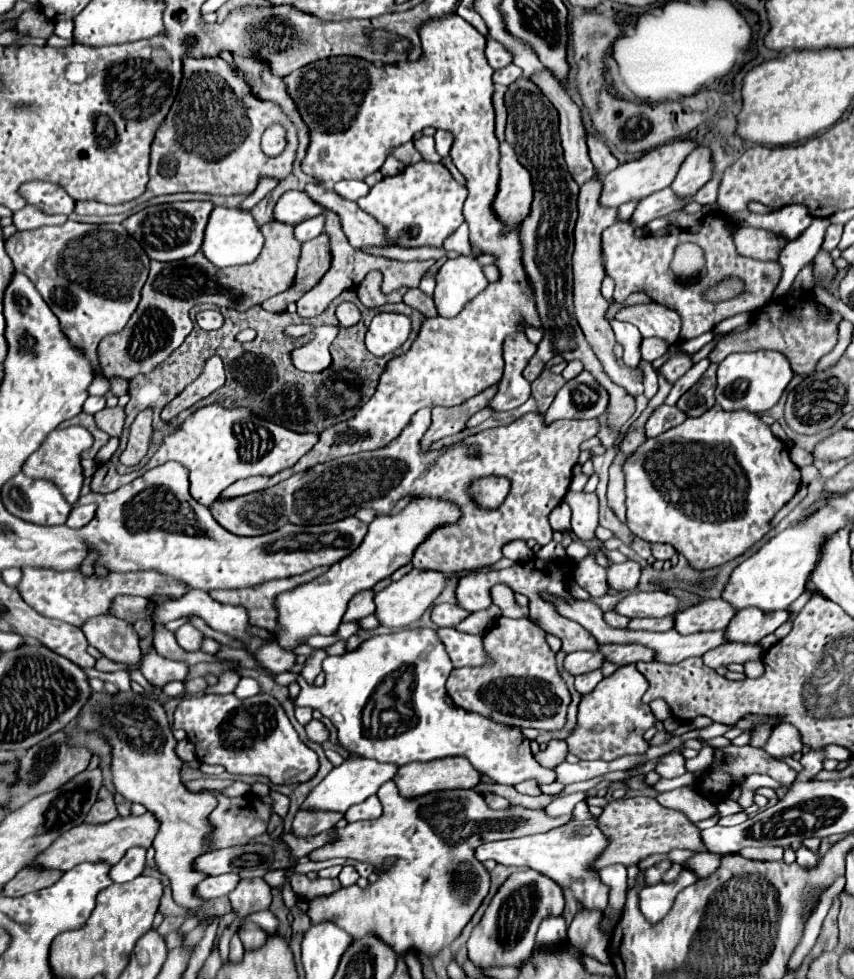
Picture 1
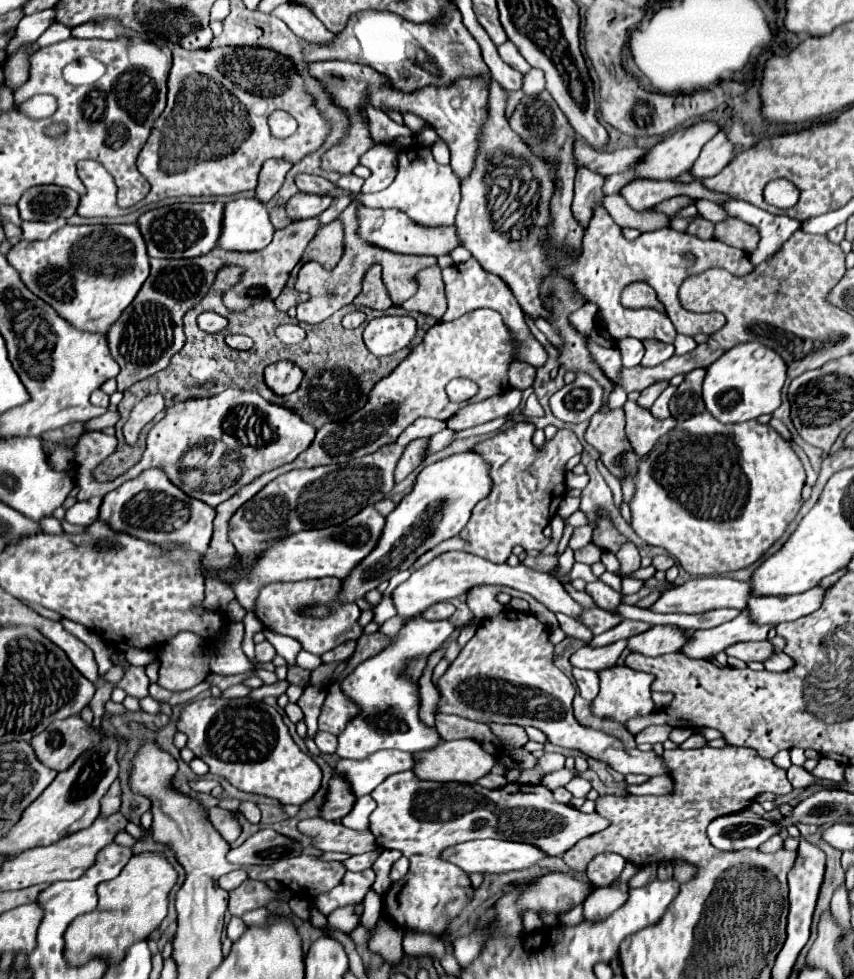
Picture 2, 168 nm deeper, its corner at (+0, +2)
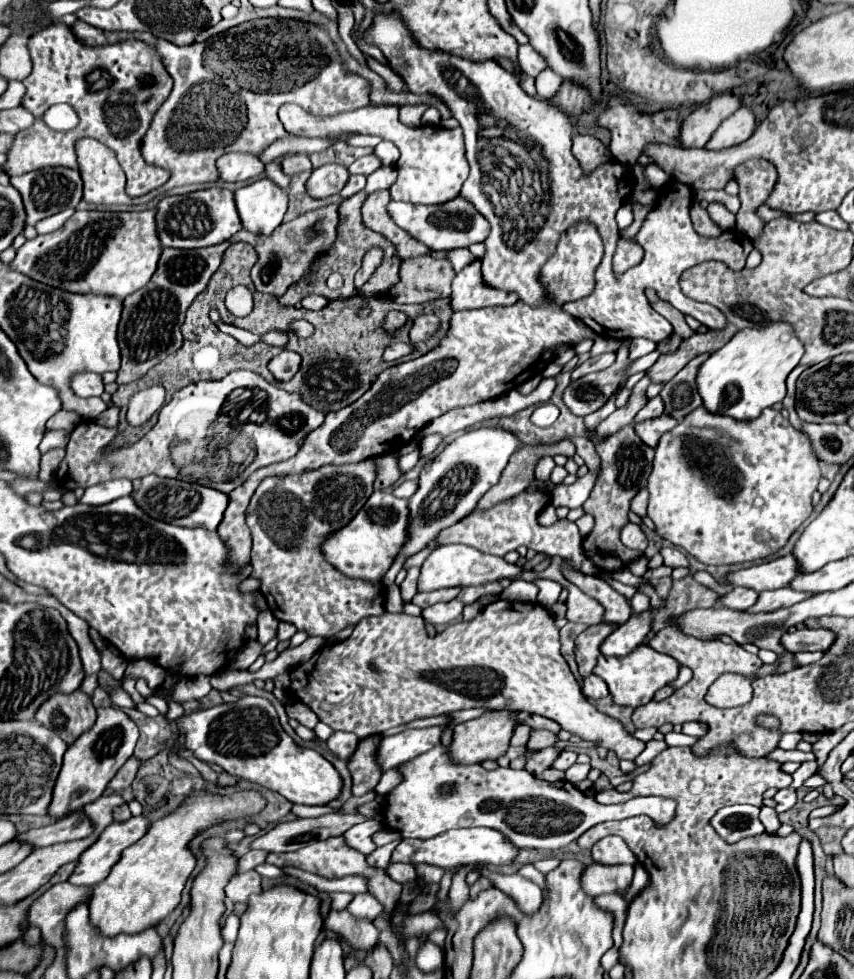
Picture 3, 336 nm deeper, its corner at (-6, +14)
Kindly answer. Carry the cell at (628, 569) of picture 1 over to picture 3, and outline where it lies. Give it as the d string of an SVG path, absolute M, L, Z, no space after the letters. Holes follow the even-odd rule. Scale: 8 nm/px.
M632 522L622 528L620 540L624 546L628 546L632 550L640 550L640 552L644 552L648 546L648 540L646 540L646 534L642 532L642 528L638 524L632 524Z

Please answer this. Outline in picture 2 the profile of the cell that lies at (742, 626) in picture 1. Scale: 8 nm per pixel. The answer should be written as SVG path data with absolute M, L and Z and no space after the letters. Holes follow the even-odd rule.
M816 586L796 596L754 596L748 602L748 610L756 624L780 624L802 618L820 608L826 590Z

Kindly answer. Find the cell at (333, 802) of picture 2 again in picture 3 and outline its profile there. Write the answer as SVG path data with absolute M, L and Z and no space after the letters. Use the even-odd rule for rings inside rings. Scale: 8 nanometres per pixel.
M374 736L360 740L356 752L348 760L348 770L352 774L352 794L364 796L366 792L374 790L374 786L380 780L380 768L374 760L374 748L378 746L378 740Z

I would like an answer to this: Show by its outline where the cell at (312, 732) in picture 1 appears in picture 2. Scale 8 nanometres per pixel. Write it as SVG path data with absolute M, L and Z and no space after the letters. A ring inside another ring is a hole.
M318 732L316 738L314 738L318 750L322 754L334 754L336 752L336 746L338 746L338 740L334 734L328 734L328 732Z

